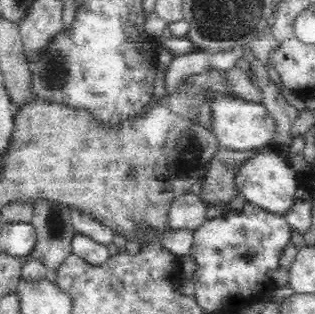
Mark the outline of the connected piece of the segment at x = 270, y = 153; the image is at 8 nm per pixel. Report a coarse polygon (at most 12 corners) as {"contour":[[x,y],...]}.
{"contour":[[278,148],[253,152],[232,171],[248,203],[279,215],[297,189]]}

